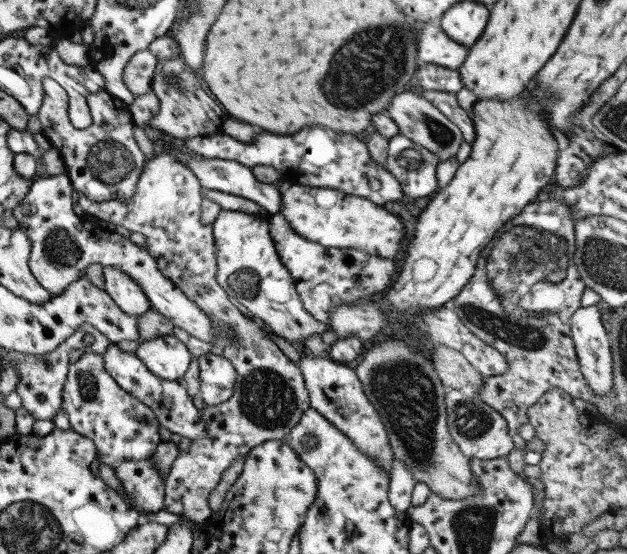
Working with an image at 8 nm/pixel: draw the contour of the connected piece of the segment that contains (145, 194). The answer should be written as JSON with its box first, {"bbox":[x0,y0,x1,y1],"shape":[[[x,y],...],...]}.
{"bbox":[74,154,309,525],"shape":[[[158,154],[145,160],[134,188],[134,194],[130,198],[96,202],[88,200],[80,192],[74,192],[74,197],[84,213],[100,220],[108,220],[114,225],[123,226],[130,233],[139,234],[142,237],[142,247],[156,260],[156,268],[160,270],[162,276],[168,278],[188,300],[192,300],[192,304],[196,304],[200,311],[209,318],[213,327],[213,342],[202,342],[192,335],[189,335],[186,340],[185,348],[191,356],[194,356],[194,360],[196,360],[196,356],[202,354],[214,354],[228,360],[236,370],[236,388],[233,390],[231,400],[214,406],[198,403],[202,422],[206,424],[204,435],[192,439],[186,452],[179,452],[164,477],[162,509],[170,514],[186,515],[195,524],[202,525],[211,516],[208,495],[219,483],[222,472],[236,458],[240,456],[244,458],[258,444],[267,440],[282,439],[309,407],[300,369],[286,358],[274,342],[267,338],[267,334],[261,330],[258,324],[243,314],[243,310],[230,300],[225,290],[216,282],[214,278],[216,247],[214,247],[214,237],[212,237],[212,225],[202,225],[198,219],[200,218],[202,192],[198,178],[192,174],[190,168],[186,168],[182,162],[178,162],[176,158],[172,158],[168,154]]]}

